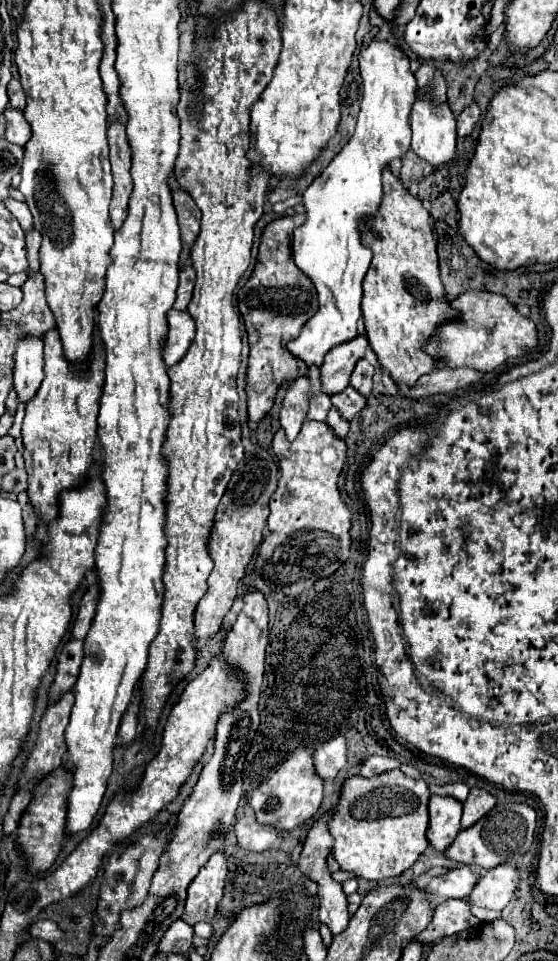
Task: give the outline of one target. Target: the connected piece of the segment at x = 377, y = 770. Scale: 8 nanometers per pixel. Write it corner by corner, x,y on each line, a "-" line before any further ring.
372,755
372,757
366,757
360,775
364,775
364,777
374,777
374,775
380,775
380,773
386,773
386,771
392,771
392,769
400,769
400,765
402,765
402,763
400,763
398,759

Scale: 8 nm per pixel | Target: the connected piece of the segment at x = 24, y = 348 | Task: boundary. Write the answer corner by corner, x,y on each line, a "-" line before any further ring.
32,335
22,337
14,351
14,389
22,401
28,401
44,379
42,339

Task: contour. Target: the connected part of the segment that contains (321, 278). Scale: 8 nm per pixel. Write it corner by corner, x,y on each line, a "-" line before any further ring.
372,41
366,51
358,55
360,75
364,79
364,97
360,105
358,125
352,139
342,147
342,151
332,159
332,163
312,181
312,185
304,191
306,205
306,221
302,227
294,231
292,239
292,255
294,263
312,279
320,307
316,315
304,325
300,335
288,343
292,355
300,357
306,365
320,365
324,355
344,341
350,341
358,335
358,319
360,319
360,301
362,301
362,279
370,267
372,251
362,245
360,225
372,219
382,201
382,171
390,167
392,159
402,159
410,149
410,109
416,97
416,79
410,73
408,57
392,47
386,41

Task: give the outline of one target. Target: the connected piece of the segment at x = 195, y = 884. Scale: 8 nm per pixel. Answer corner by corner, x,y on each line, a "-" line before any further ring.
218,851
200,869
196,879
188,887
186,911
182,915
182,919
186,923
190,923
190,925
196,925
200,921
210,923
216,917
218,905
224,895
226,875
228,875
226,855
222,851

